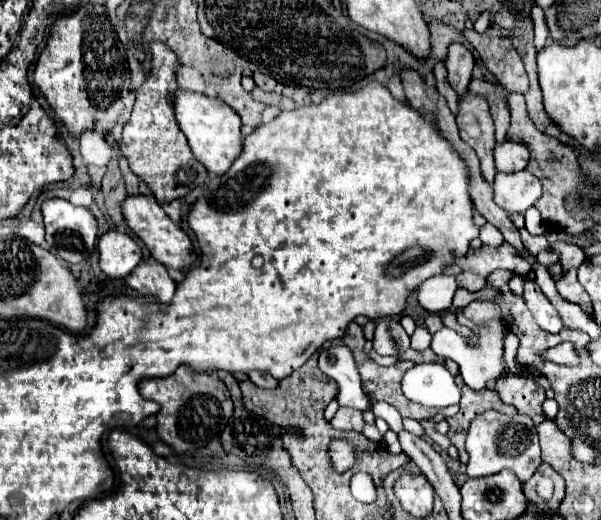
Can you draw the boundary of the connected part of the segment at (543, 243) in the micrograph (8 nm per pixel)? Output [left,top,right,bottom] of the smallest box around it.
[520,229,550,253]

